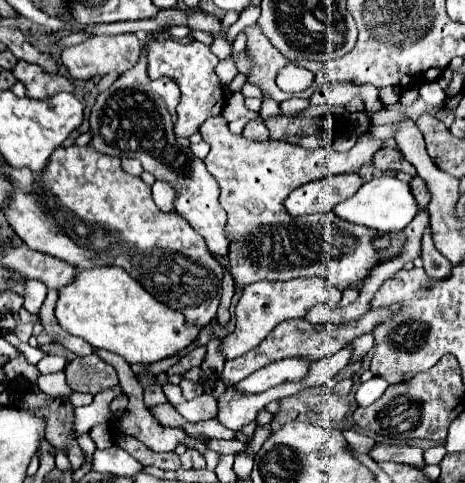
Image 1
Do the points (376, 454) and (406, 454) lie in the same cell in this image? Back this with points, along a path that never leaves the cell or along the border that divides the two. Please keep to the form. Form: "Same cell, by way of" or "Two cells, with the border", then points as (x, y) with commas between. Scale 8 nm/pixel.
Same cell, by way of (391, 452)

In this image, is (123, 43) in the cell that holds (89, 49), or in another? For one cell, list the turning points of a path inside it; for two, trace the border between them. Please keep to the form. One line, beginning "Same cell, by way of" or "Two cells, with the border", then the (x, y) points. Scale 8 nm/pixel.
Same cell, by way of (123, 44)

